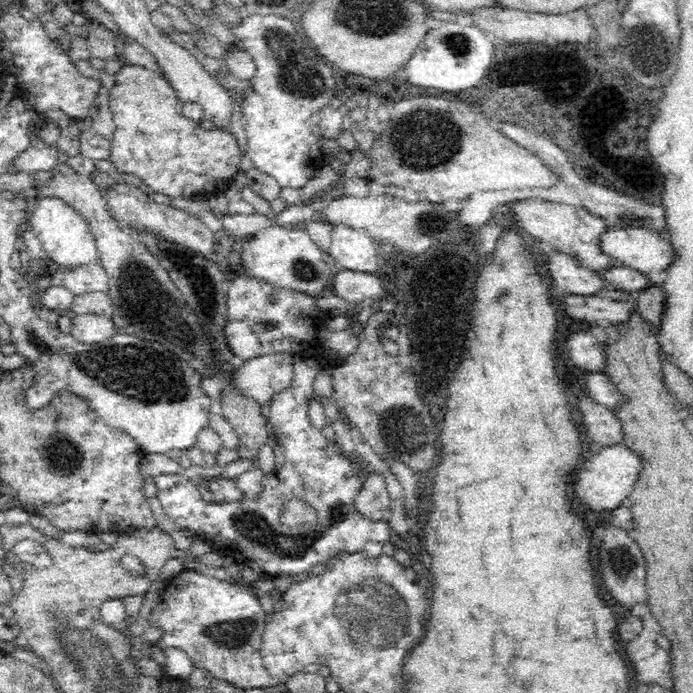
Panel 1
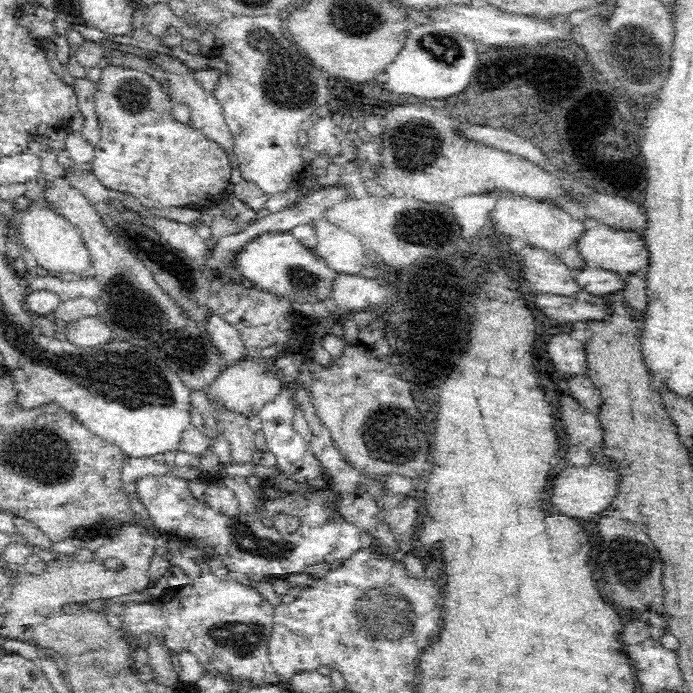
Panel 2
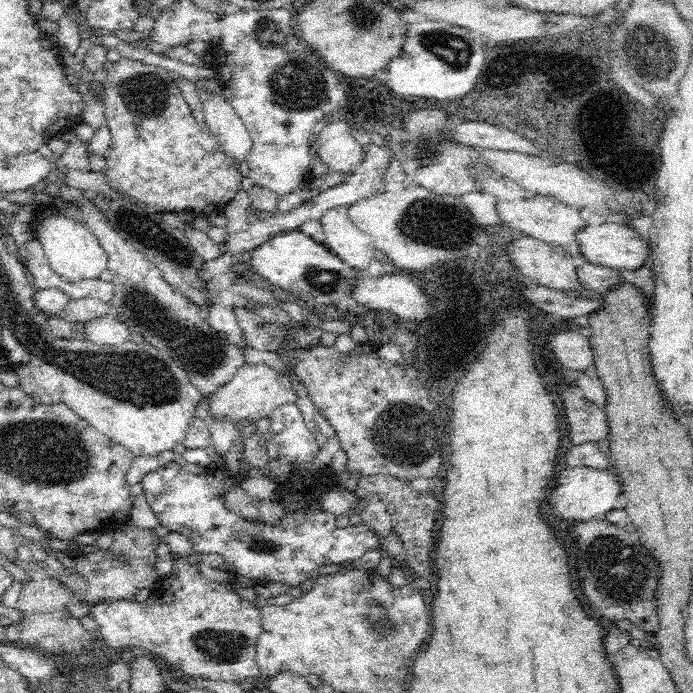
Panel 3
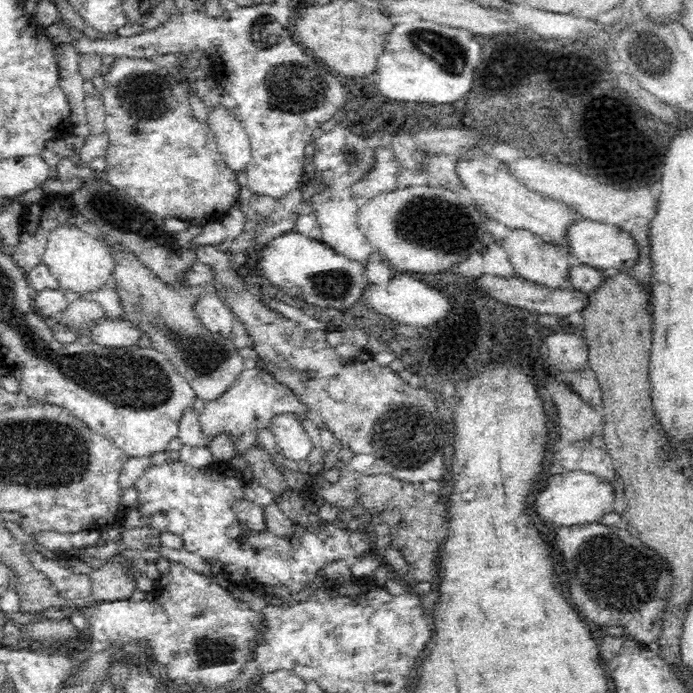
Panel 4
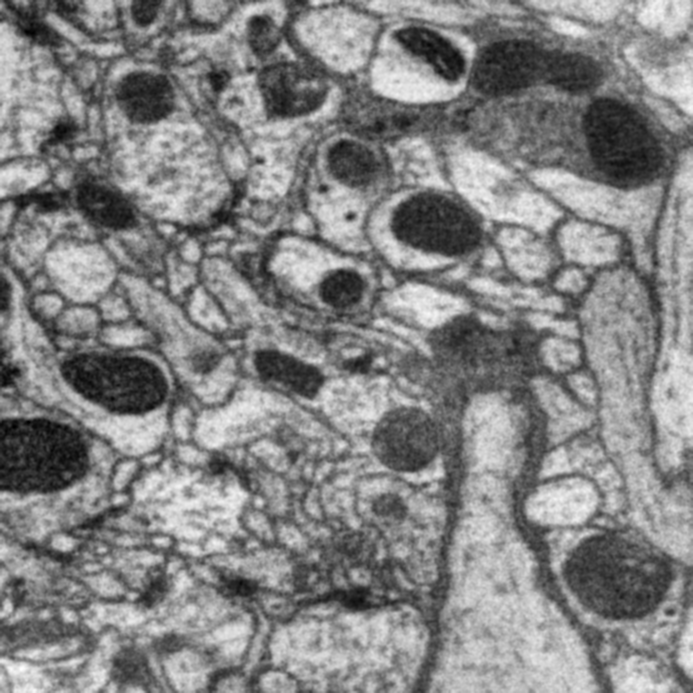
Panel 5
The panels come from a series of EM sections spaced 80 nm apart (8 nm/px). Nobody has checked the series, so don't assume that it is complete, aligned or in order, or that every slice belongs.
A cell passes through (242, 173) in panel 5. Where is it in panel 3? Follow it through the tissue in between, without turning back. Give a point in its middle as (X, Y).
(222, 120)

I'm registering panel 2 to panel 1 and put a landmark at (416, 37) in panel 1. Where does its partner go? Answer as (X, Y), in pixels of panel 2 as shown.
(404, 40)

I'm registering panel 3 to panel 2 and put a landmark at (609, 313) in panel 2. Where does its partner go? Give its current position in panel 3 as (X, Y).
(621, 310)

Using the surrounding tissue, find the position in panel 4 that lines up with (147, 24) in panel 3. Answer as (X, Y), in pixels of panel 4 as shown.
(147, 24)

